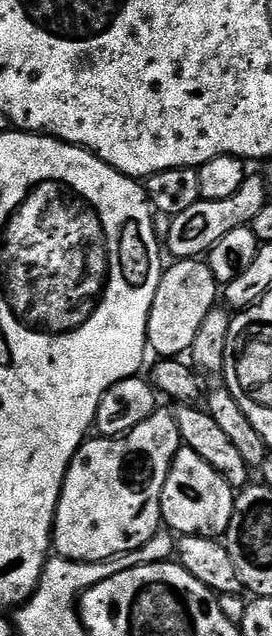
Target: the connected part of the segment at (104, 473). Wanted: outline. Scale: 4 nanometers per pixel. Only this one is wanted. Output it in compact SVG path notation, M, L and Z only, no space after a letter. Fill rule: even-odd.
M170 408L155 410L152 416L148 416L148 420L136 424L136 428L121 434L119 438L94 436L83 442L64 476L60 500L54 513L53 553L73 562L109 562L120 554L133 554L136 550L149 547L158 526L163 525L164 480L168 480L172 460L181 449L180 428Z

